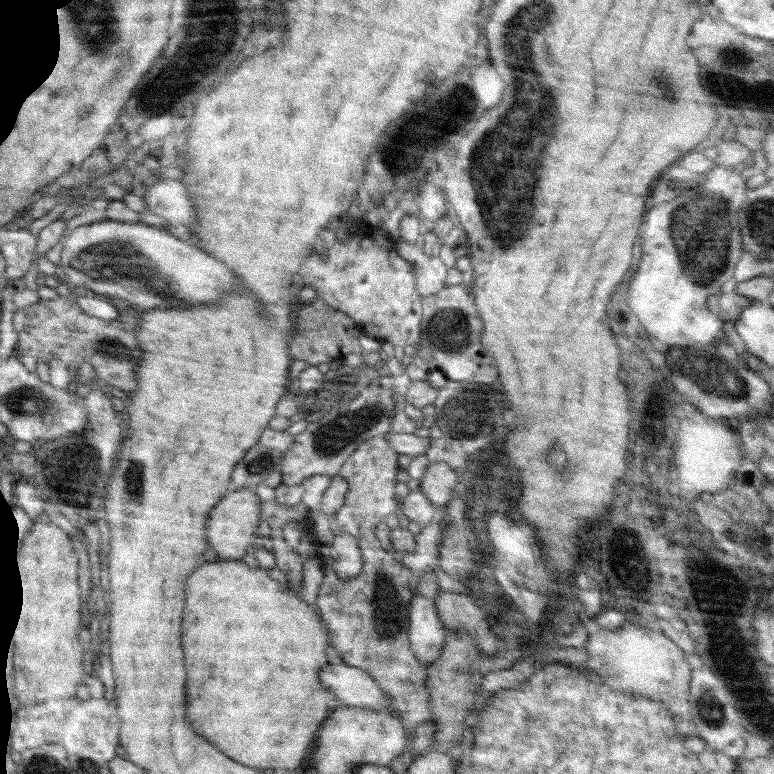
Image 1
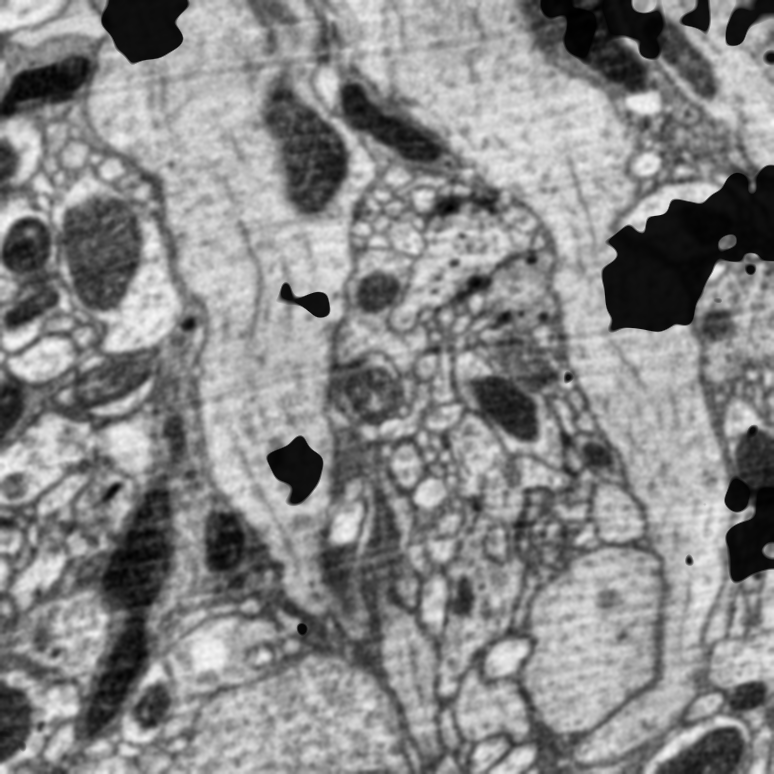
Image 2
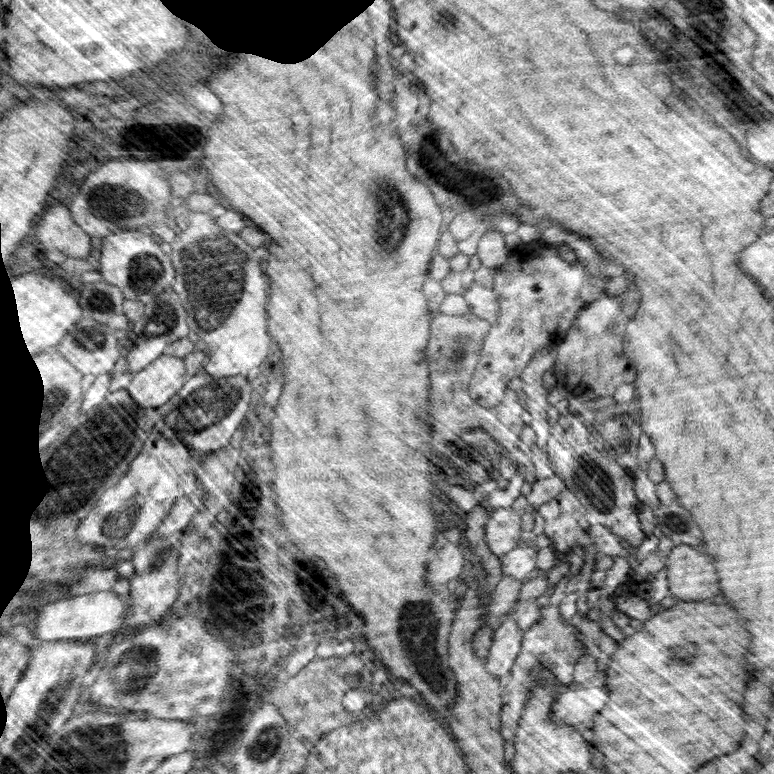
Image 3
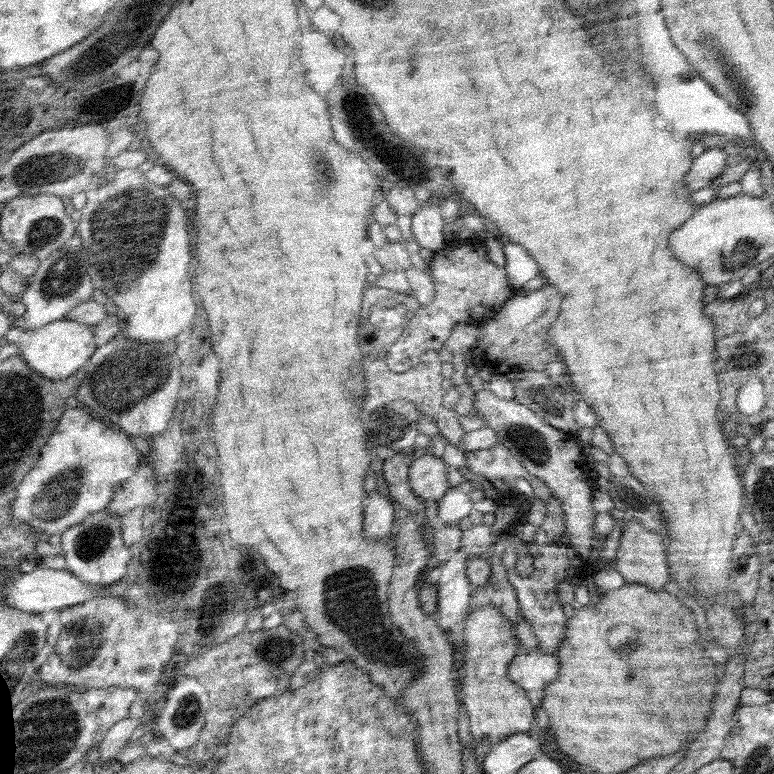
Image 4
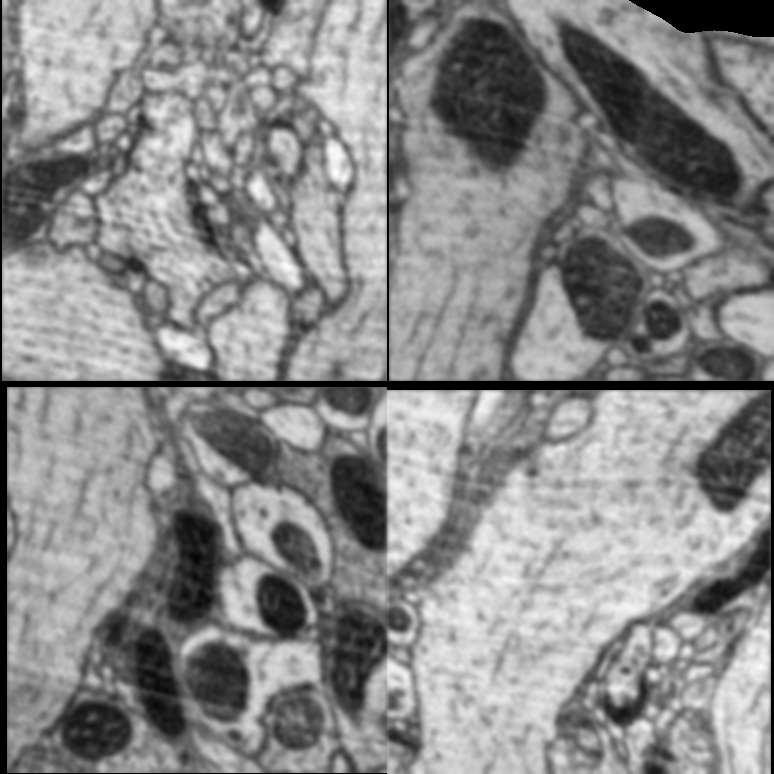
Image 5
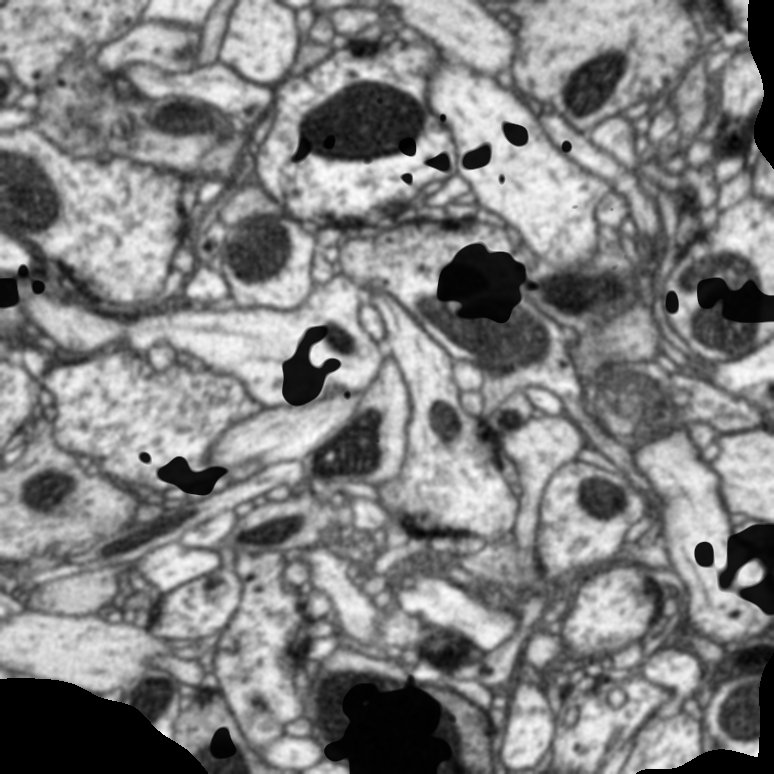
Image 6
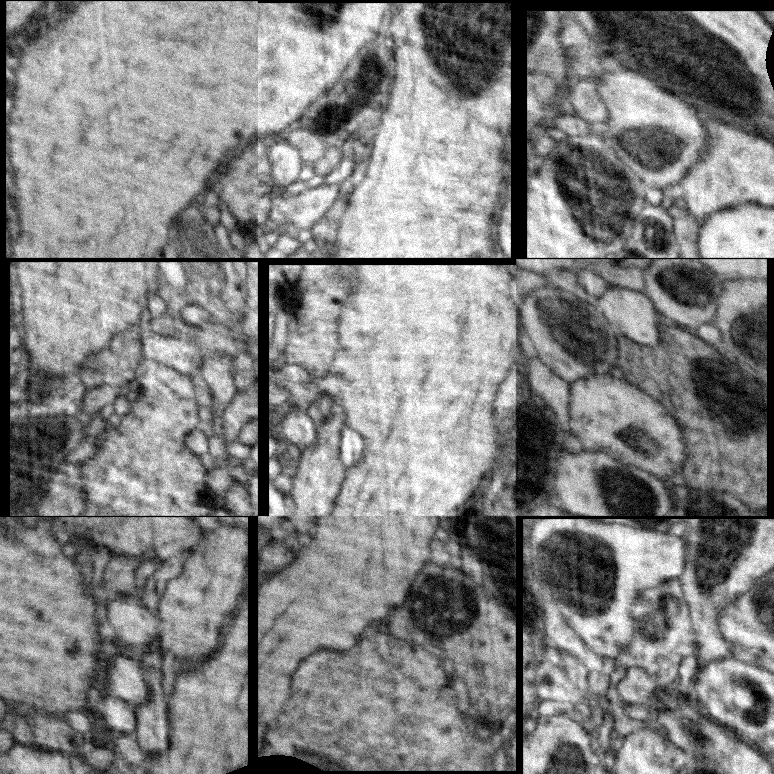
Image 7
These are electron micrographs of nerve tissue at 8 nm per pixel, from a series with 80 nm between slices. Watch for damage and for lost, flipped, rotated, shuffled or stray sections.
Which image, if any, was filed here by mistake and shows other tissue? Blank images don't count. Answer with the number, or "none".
6

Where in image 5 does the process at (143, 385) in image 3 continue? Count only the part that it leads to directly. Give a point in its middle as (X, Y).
(301, 426)

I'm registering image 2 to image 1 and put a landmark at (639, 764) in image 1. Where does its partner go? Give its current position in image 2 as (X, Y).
(233, 760)

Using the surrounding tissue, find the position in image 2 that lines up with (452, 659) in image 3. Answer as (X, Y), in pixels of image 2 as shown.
(381, 607)

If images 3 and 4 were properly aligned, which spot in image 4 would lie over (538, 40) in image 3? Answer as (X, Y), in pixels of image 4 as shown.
(469, 21)

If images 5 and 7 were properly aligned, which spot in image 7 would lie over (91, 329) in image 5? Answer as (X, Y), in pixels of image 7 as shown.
(52, 617)

